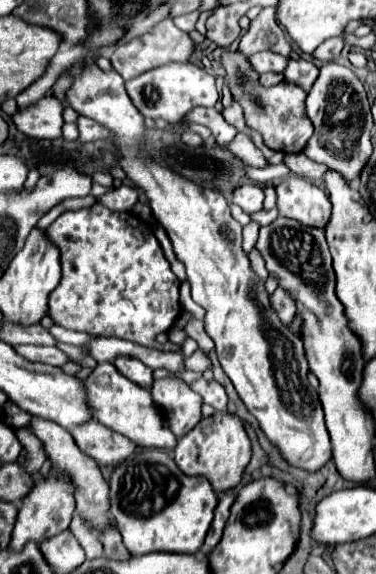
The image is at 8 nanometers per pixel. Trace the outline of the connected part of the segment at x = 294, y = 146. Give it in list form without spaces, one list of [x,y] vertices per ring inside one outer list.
[[[227,50],[221,54],[221,64],[225,68],[225,84],[229,86],[233,100],[241,104],[245,122],[259,130],[263,136],[263,142],[271,150],[279,150],[285,154],[301,152],[307,144],[307,140],[313,134],[313,124],[309,122],[309,116],[305,114],[305,98],[307,94],[289,82],[281,82],[277,86],[261,86],[259,72],[253,70],[249,58],[241,54],[239,50]]]

